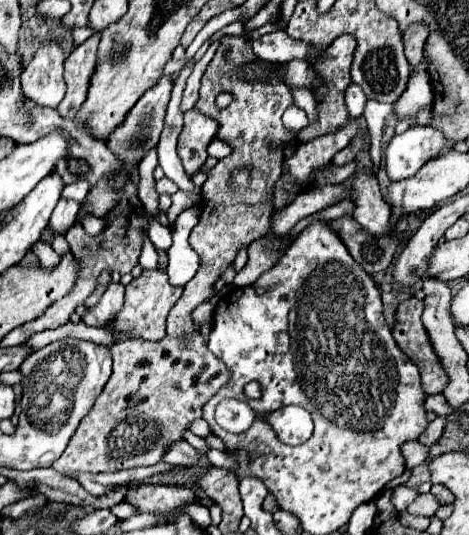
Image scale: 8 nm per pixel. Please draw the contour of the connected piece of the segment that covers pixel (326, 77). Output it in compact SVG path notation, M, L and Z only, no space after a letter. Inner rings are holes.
M340 35L338 39L334 39L334 43L312 63L316 75L322 79L322 83L314 89L314 97L316 97L316 121L306 125L300 133L298 133L298 139L302 143L310 141L310 139L316 139L316 137L322 137L326 133L334 133L338 131L346 121L348 121L348 109L344 105L344 91L346 87L350 87L352 83L352 77L350 77L350 63L354 59L354 47L356 47L356 39L352 35Z

